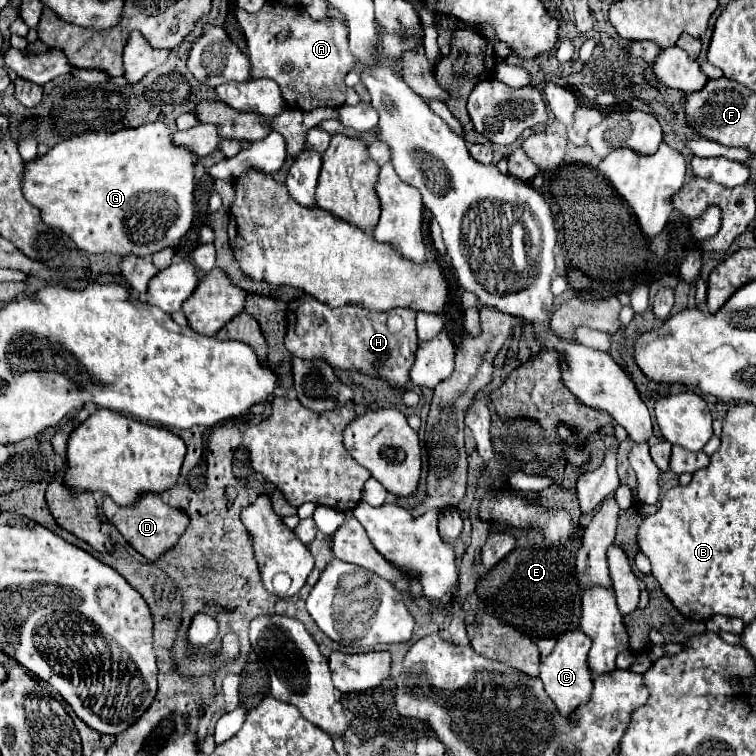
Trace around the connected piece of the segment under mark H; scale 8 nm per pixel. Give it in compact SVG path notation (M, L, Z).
M301 295L287 305L285 347L293 355L301 359L321 357L335 369L355 369L363 375L385 379L393 391L403 393L407 389L417 345L413 309L391 309L385 313L367 311L355 305L331 309L311 295Z

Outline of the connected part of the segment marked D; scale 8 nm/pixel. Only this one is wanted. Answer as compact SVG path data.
M143 493L133 505L127 505L127 507L121 507L113 499L105 497L103 513L119 529L119 533L125 537L125 541L149 561L155 561L165 551L169 551L177 543L179 535L185 531L185 527L189 523L189 517L181 509L169 507L167 503L161 501L161 497L157 493Z

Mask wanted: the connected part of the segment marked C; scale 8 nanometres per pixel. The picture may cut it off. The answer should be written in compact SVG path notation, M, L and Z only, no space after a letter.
M571 631L571 633L565 633L559 639L553 653L541 661L539 677L545 685L545 691L551 697L551 701L555 703L557 711L561 715L565 715L567 719L573 719L571 715L575 713L575 709L589 701L589 695L593 690L592 675L587 664L589 647L591 647L591 639L587 639L587 635L583 635L581 631Z

